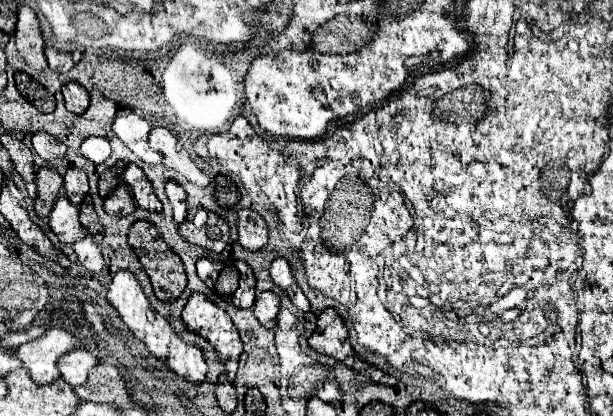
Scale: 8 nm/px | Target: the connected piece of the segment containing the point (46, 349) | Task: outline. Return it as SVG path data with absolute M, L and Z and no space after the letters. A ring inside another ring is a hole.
M52 327L40 338L26 342L16 348L16 358L28 370L32 382L36 386L52 384L56 380L58 370L54 368L54 358L62 356L62 352L70 352L74 348L84 348L86 342L80 334L72 333L64 328Z

